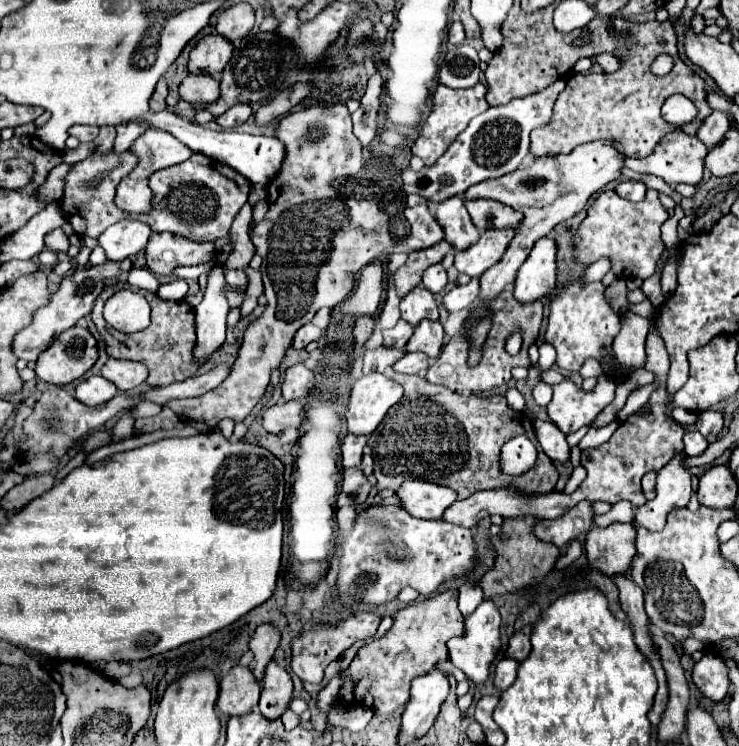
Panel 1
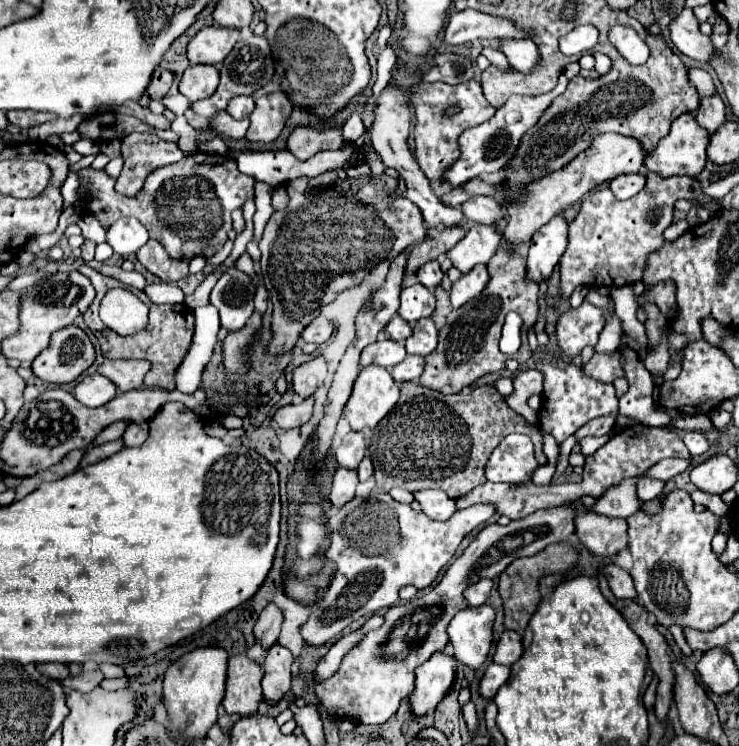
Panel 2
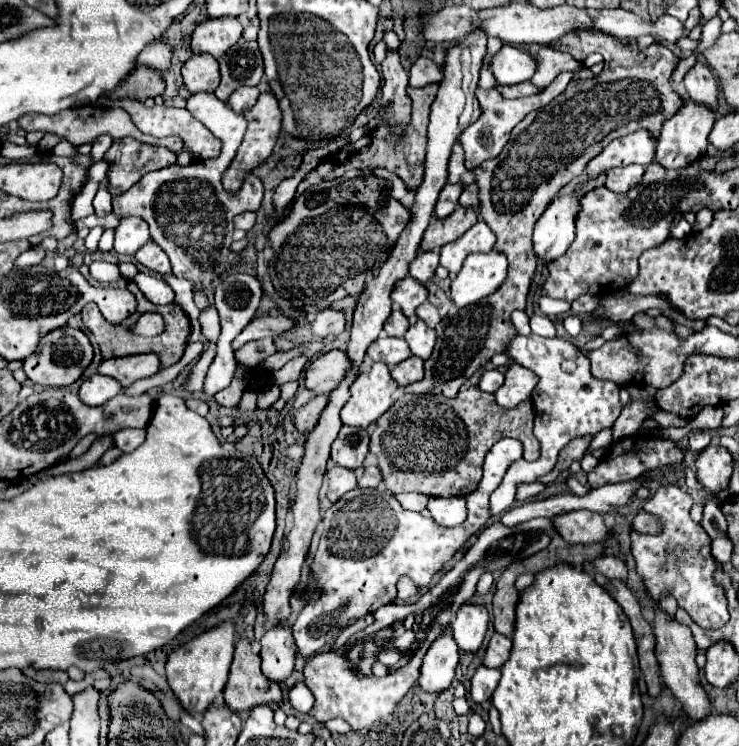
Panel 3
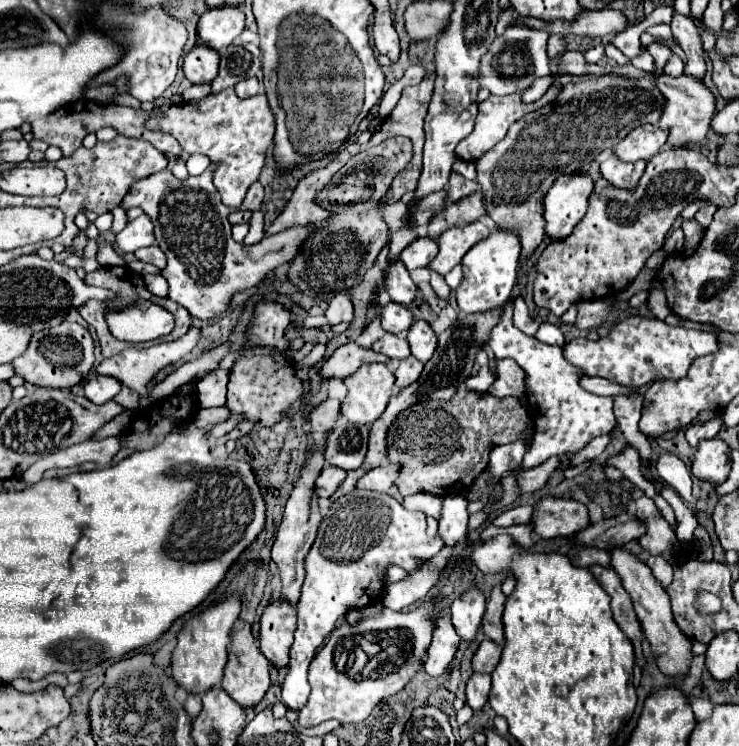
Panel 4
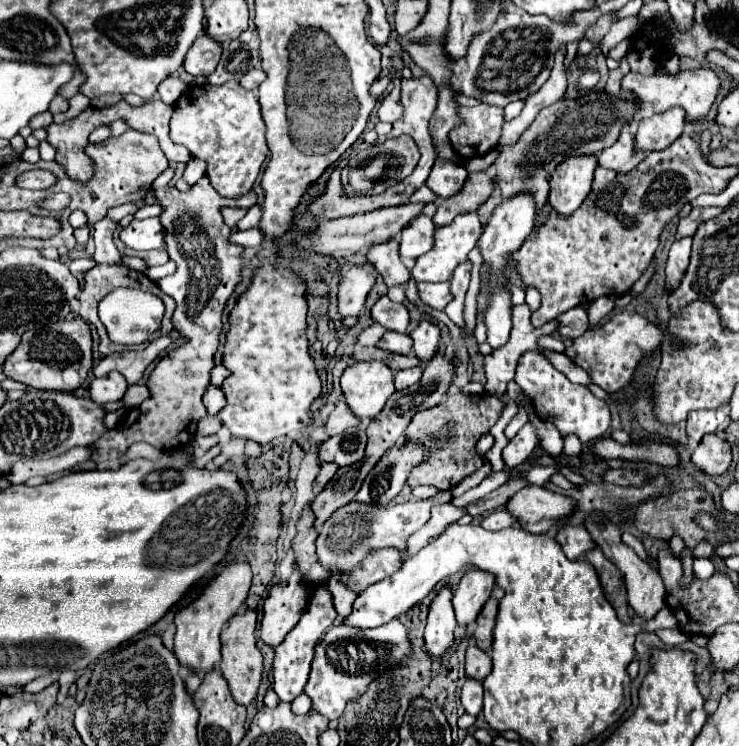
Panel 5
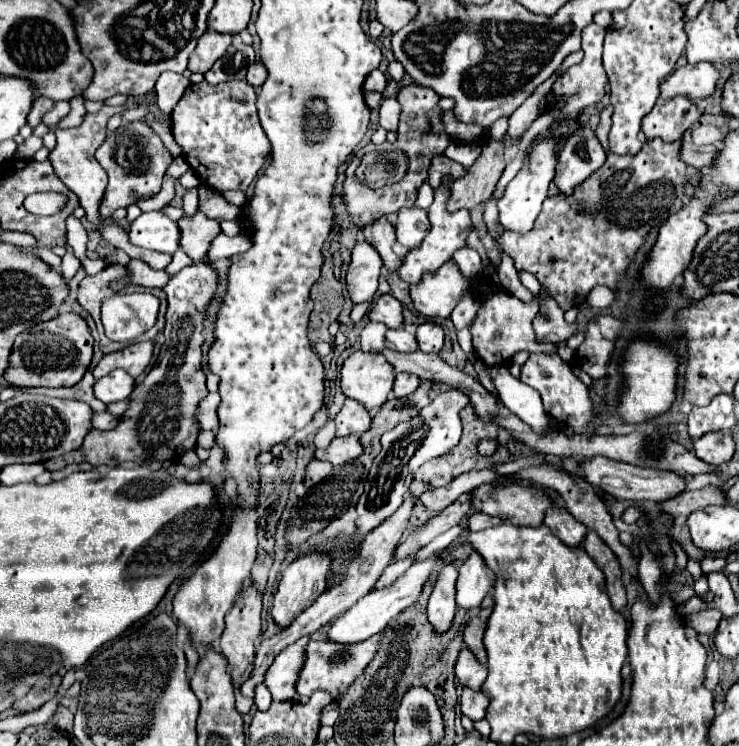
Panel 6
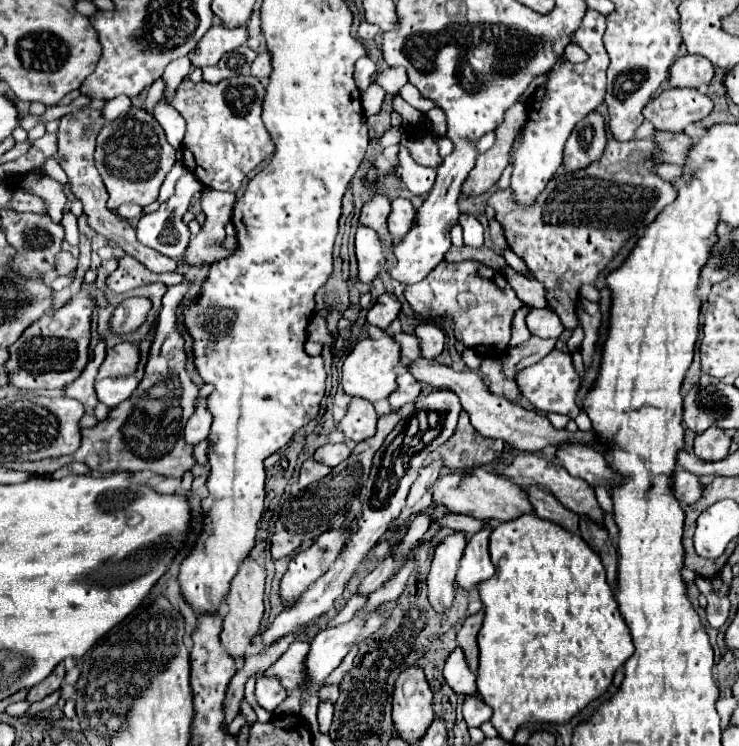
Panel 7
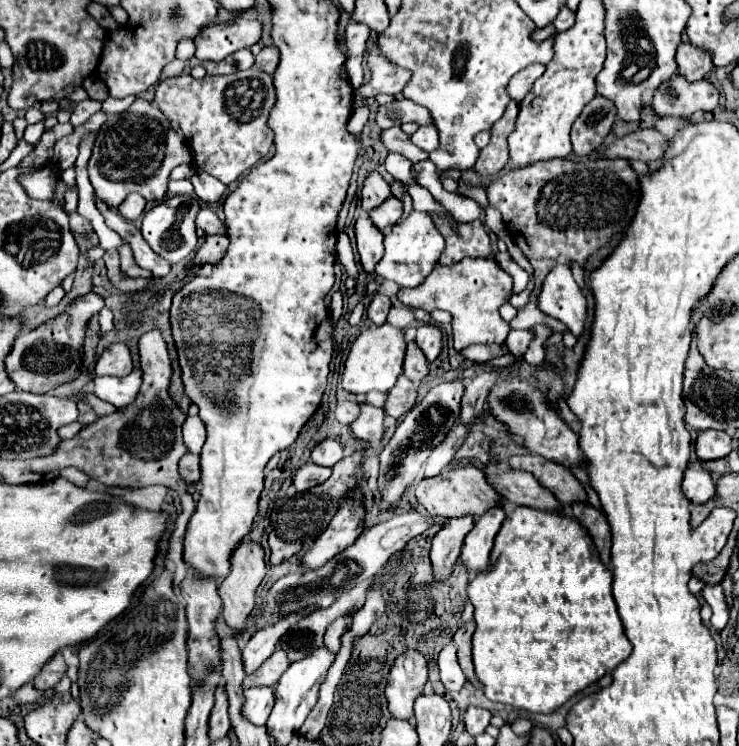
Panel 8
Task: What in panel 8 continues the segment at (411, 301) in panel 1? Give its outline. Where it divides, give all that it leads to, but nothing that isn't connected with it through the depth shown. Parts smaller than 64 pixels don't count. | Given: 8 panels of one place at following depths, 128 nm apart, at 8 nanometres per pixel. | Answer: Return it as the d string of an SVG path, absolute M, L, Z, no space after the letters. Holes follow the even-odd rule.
M372 172L362 188L362 208L366 212L378 208L388 196L390 196L390 186L384 182L384 178L378 172Z

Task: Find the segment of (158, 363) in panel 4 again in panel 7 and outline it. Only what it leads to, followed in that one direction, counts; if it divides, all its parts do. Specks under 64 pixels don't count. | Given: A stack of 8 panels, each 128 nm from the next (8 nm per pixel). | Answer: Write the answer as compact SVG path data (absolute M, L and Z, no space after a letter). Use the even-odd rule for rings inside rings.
M122 342L108 348L106 358L98 370L98 380L108 376L128 376L134 374L140 362L140 348L132 342Z

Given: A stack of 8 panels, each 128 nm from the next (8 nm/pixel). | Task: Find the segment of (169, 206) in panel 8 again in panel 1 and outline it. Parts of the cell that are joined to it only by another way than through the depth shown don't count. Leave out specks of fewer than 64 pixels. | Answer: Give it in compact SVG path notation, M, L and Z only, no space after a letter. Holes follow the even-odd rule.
M126 218L126 220L106 228L100 234L98 244L106 252L108 260L124 260L124 258L130 258L130 256L138 254L140 250L144 250L150 234L152 234L152 230L148 224Z

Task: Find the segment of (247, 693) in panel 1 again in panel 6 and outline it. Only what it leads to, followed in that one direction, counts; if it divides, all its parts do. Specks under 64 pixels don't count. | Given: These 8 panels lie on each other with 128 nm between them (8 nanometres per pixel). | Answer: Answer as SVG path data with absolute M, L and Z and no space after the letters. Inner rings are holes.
M248 580L244 584L244 590L242 590L242 596L238 598L236 606L228 612L228 618L226 618L226 628L224 628L224 634L220 638L220 652L224 654L224 658L228 660L228 668L230 668L230 676L232 676L232 684L236 688L236 708L240 710L240 714L248 714L248 710L252 708L254 700L252 698L246 698L242 694L238 694L238 688L242 682L246 682L250 676L252 676L252 670L254 670L254 640L258 638L260 634L260 610L262 610L262 596L260 592L252 586L252 582Z

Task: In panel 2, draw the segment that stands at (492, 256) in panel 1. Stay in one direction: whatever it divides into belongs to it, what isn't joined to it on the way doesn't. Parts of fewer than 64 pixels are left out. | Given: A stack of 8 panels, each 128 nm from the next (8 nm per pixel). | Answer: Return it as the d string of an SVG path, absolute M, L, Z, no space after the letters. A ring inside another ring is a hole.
M474 224L446 256L460 272L470 272L476 264L486 264L500 248L500 242L502 234L496 228Z

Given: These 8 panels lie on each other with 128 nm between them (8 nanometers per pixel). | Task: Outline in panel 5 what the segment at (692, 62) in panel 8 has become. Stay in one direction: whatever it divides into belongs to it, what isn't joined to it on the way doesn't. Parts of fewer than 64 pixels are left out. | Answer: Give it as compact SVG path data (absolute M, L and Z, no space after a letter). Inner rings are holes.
M698 68L698 70L688 70L688 72L680 72L680 74L636 74L636 72L628 72L622 78L622 88L634 92L636 96L642 98L642 102L650 102L654 104L654 112L666 112L674 106L680 106L686 110L686 120L688 122L698 122L702 116L706 116L718 96L718 88L720 88L720 78L710 70L710 68Z

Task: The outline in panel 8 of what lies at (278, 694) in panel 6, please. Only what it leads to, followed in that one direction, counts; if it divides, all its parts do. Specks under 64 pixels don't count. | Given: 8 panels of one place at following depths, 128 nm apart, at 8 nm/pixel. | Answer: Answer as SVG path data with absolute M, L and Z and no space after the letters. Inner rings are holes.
M260 686L260 688L248 688L244 692L246 702L244 702L244 710L242 714L254 722L254 724L266 724L272 706L274 706L274 692L268 686Z

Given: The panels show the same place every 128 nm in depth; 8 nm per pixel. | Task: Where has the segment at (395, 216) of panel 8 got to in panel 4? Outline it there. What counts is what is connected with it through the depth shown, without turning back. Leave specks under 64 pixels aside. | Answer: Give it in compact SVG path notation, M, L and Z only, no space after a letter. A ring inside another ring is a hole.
M420 236L416 242L412 242L412 246L408 246L408 250L404 250L404 254L400 254L400 260L408 270L414 270L414 268L426 268L436 258L436 254L438 244L428 236Z

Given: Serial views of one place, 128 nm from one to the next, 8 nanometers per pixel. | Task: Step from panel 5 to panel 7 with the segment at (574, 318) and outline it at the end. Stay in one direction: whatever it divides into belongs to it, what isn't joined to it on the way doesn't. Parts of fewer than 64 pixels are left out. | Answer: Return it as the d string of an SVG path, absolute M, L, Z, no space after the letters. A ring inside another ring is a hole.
M512 268L504 270L506 280L514 286L514 292L518 294L518 298L526 304L546 304L546 292L544 292L544 284L540 284L534 278L526 278L516 274ZM530 336L526 342L522 342L516 348L508 348L502 356L504 362L504 372L506 376L514 378L518 370L538 362L540 358L544 358L552 348L556 346L556 338L538 338L538 336Z

